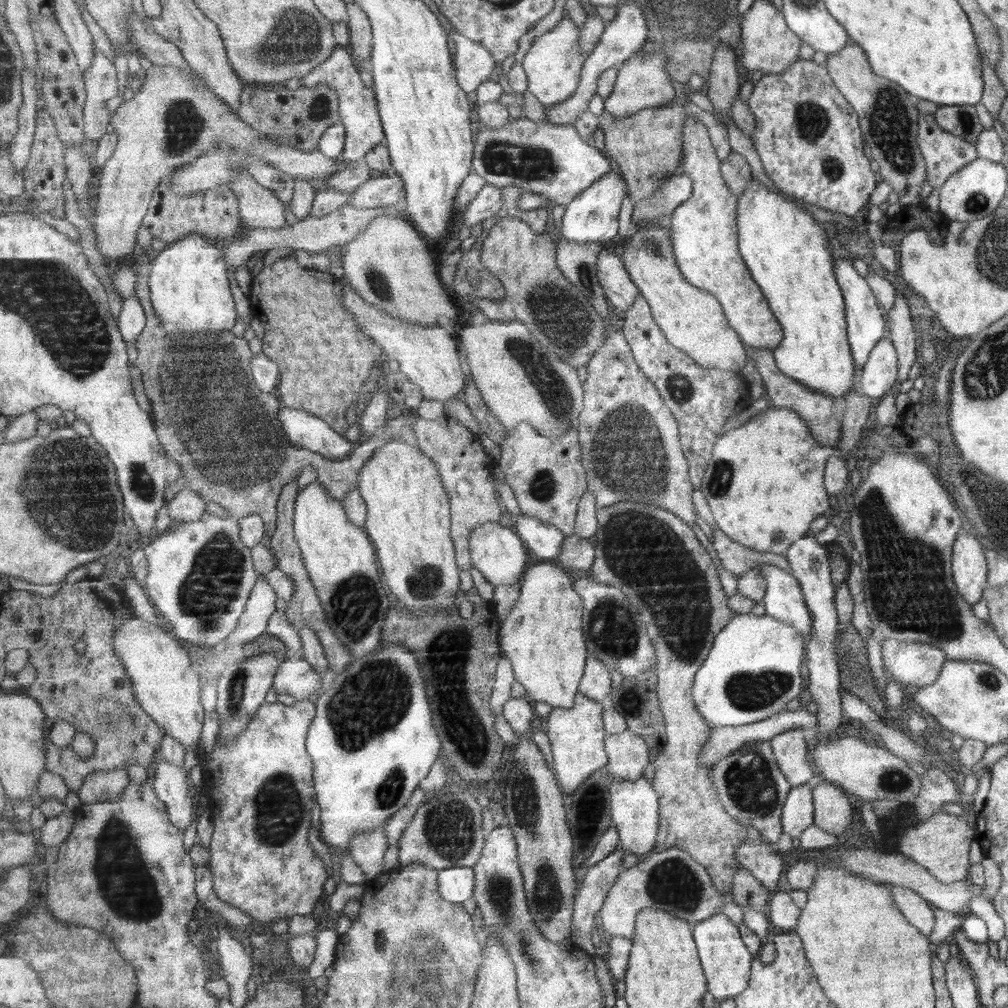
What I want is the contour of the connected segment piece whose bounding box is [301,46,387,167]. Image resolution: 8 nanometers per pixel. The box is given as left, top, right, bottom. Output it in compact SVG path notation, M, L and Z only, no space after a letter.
M338 46L335 53L323 65L316 66L312 73L302 79L301 83L306 88L328 83L334 87L335 92L338 92L338 98L341 101L341 115L347 128L347 144L342 154L344 167L360 162L378 145L387 145L387 134L376 91L364 84L360 76L360 68L354 64L352 54L345 47Z

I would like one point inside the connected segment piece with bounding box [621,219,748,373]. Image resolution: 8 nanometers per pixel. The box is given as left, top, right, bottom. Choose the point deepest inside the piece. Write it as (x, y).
(691, 317)

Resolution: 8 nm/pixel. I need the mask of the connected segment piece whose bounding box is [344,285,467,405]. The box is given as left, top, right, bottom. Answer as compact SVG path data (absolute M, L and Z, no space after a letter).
M344 285L344 306L356 314L356 322L360 324L360 330L368 335L374 342L377 342L385 349L387 358L395 358L401 364L402 371L423 389L425 399L434 400L447 404L466 389L467 377L462 367L461 351L458 348L459 341L448 334L447 324L434 326L422 325L416 321L404 321L402 318L394 317L388 311L376 307L368 302L352 285Z

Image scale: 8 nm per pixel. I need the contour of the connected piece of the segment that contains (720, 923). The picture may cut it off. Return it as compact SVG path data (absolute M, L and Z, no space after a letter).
M715 914L715 917L706 918L704 921L694 925L694 928L700 951L700 961L703 962L704 974L707 974L708 992L712 994L717 1002L738 997L748 987L751 975L751 964L756 956L747 949L746 943L742 942L743 936L738 934L738 928L730 922L730 918L726 914Z

